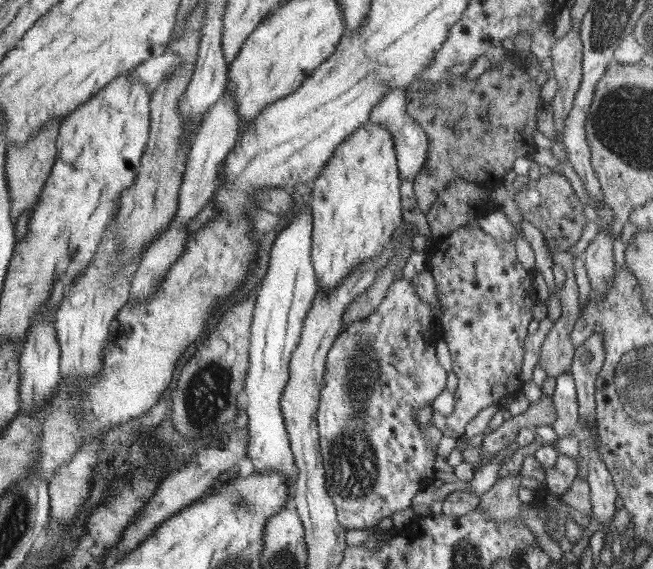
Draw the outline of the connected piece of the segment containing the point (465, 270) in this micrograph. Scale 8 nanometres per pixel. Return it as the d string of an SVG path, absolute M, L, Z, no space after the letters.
M470 224L461 225L452 234L440 239L434 239L426 251L427 270L431 272L438 300L442 304L443 339L448 344L452 356L452 367L458 378L458 388L454 392L456 405L454 411L448 416L434 412L432 424L440 428L446 436L457 438L465 434L466 424L478 412L496 405L501 407L501 400L521 395L524 388L524 356L526 356L526 338L532 334L532 320L536 320L536 301L540 296L532 288L532 278L522 262L516 258L514 240L493 237L491 233L484 232L479 226Z

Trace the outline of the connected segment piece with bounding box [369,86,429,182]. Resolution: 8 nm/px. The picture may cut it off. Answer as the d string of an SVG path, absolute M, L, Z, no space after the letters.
M408 86L390 90L390 92L382 98L382 102L372 108L369 120L374 123L382 123L383 126L387 126L387 128L391 130L392 140L395 141L396 156L398 156L399 178L402 182L404 180L413 182L414 178L420 174L420 171L422 171L423 166L429 159L429 144L423 129L407 111L407 92Z

